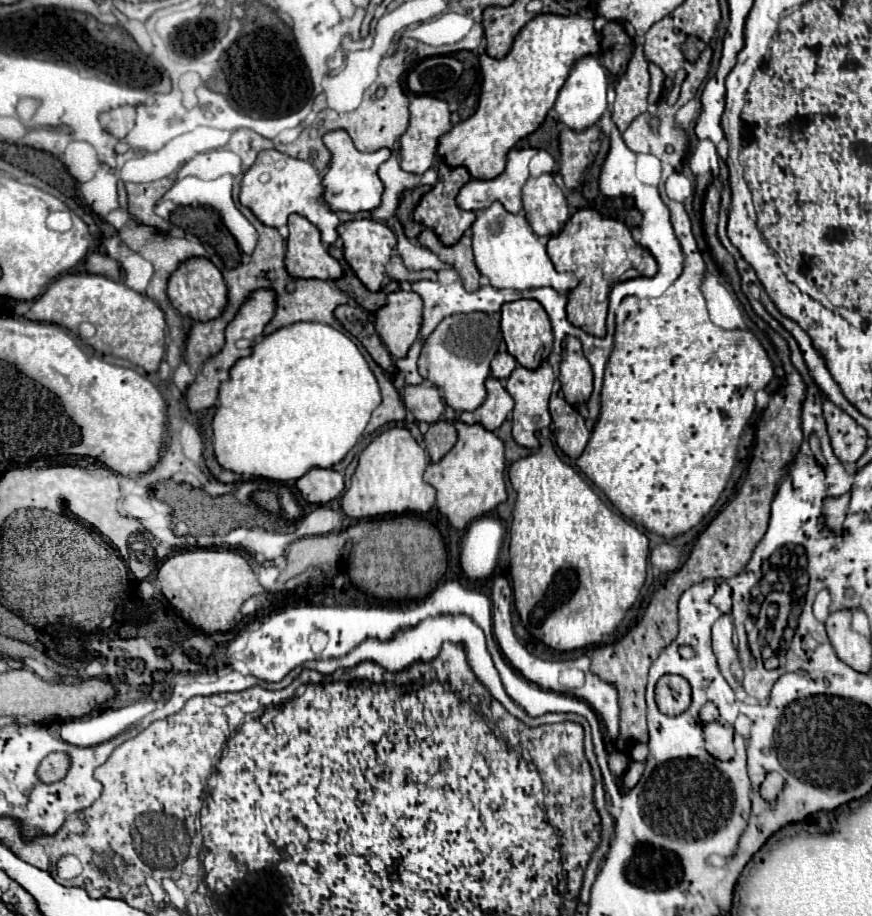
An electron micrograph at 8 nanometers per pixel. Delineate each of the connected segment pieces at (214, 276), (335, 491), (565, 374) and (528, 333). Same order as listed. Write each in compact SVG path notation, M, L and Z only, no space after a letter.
M187 258L187 262L183 262L175 274L171 274L167 282L167 296L179 314L201 322L217 318L227 304L227 288L223 276L209 258Z
M311 468L303 478L295 480L295 486L303 500L315 504L327 504L335 500L345 488L343 476L331 468Z
M575 336L563 338L559 382L565 400L575 408L585 404L593 392L593 372L587 358L583 356L581 342Z
M515 300L515 302L505 302L501 306L501 332L507 344L507 350L515 360L529 368L535 370L543 360L547 360L551 346L553 346L553 332L551 332L551 322L543 306L535 300Z

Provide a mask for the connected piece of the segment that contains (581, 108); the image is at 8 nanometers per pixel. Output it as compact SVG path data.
M595 56L581 58L573 66L569 78L565 80L565 84L559 90L559 96L555 100L555 112L559 114L559 120L577 132L593 126L607 110L607 88L609 88L607 70L599 62L599 58L595 58Z

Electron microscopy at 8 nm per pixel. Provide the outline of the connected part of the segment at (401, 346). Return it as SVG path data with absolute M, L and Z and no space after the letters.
M397 290L375 312L375 330L393 358L403 358L421 328L423 300L415 292Z

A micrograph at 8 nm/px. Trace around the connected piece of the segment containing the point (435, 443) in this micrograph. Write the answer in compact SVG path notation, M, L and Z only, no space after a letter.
M439 420L433 422L425 434L425 448L431 462L439 462L457 442L457 430L451 422Z

